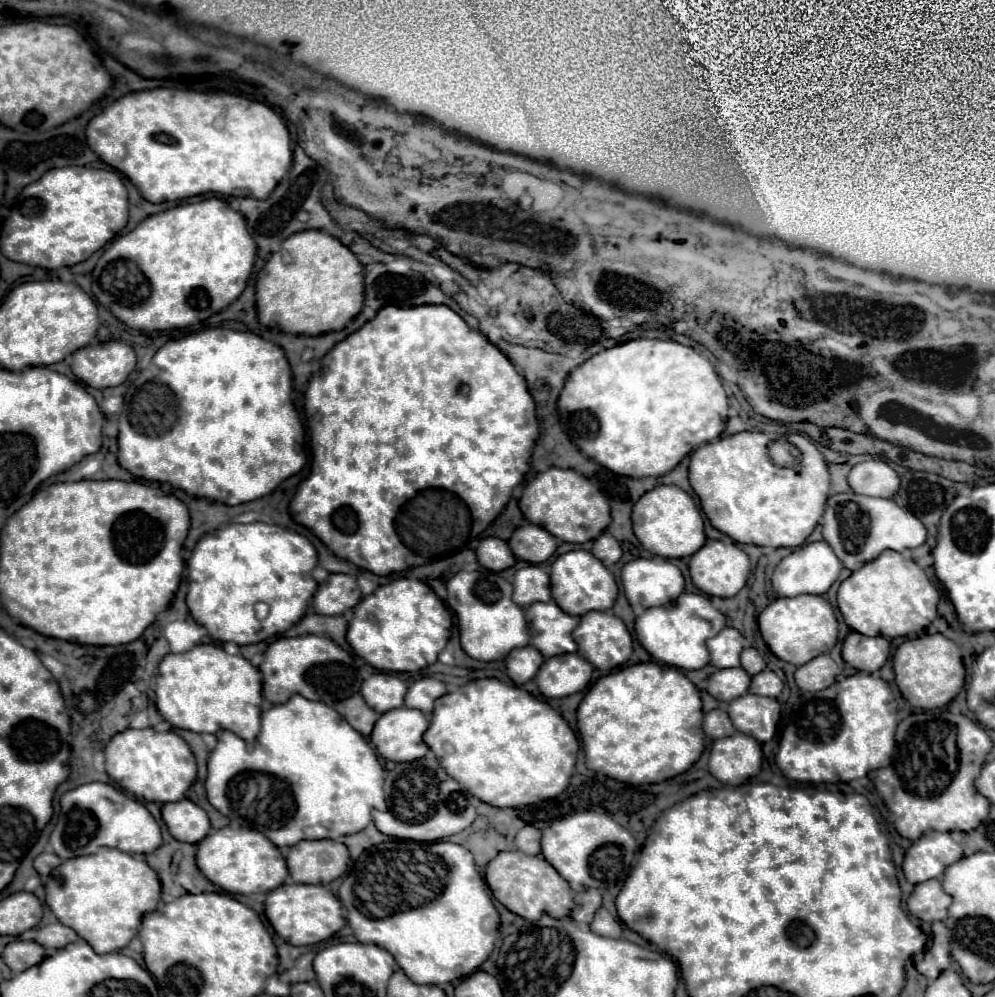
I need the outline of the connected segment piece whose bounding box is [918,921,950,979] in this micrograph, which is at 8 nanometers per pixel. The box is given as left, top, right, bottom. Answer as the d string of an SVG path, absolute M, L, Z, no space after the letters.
M934 921L932 923L932 941L930 941L930 947L928 947L928 959L924 959L926 963L924 965L918 965L922 967L924 975L934 979L940 971L948 969L950 967L950 947L948 947L948 929L944 927L944 923L940 921Z

